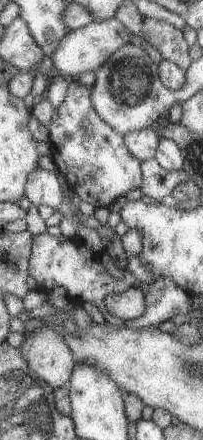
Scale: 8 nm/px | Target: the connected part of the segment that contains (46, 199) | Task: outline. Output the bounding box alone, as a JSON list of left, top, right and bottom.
[23,167,62,209]

